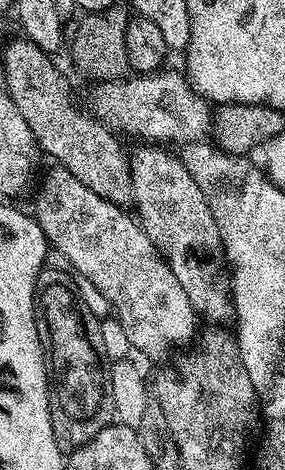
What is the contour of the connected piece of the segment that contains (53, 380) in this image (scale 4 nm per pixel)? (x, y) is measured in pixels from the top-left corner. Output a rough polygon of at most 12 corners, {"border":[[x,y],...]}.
{"border":[[40,270],[35,323],[53,436],[80,450],[115,409],[99,318]]}

